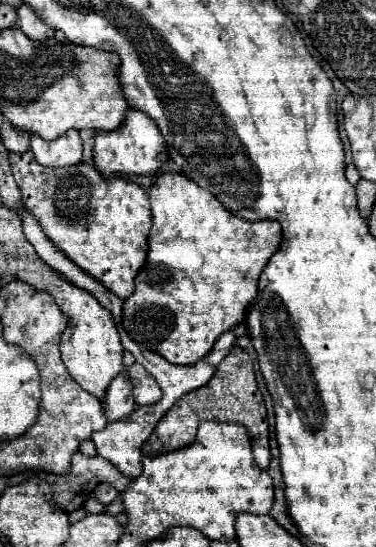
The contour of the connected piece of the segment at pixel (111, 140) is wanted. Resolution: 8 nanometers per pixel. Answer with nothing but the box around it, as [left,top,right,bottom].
[93,108,169,176]

